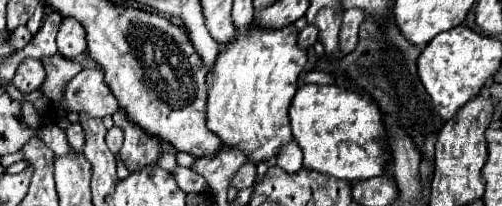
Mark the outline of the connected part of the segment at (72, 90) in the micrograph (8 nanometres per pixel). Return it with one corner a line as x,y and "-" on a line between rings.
83,69
65,87
63,109
75,113
89,113
93,117
107,117
119,109
115,95
103,81
101,69

